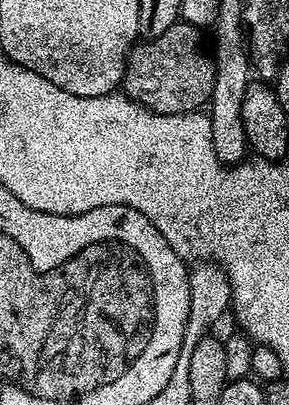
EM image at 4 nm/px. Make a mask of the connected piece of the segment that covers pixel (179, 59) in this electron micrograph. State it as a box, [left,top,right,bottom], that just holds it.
[123,20,215,115]

